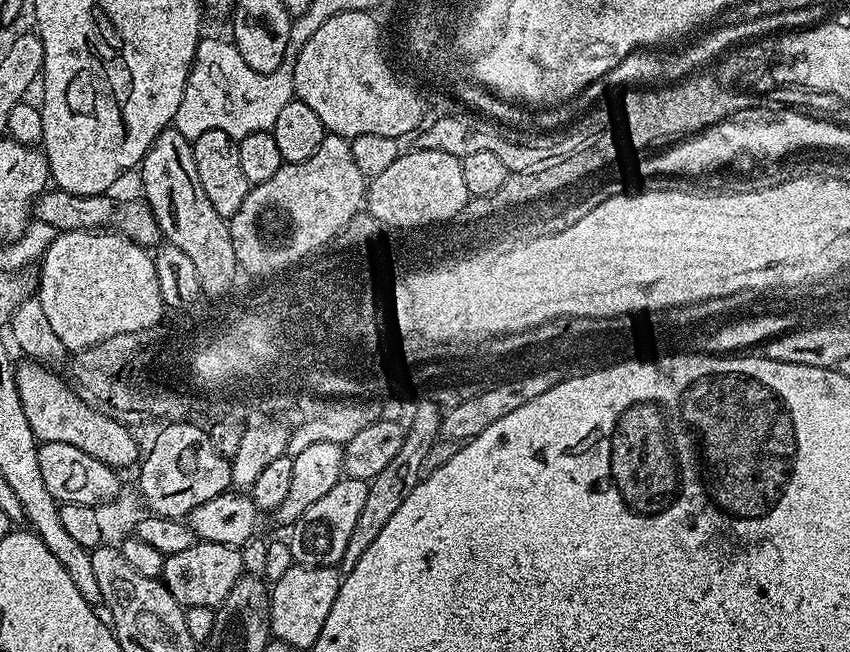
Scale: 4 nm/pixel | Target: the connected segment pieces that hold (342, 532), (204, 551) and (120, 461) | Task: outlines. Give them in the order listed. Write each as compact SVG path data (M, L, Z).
M342 478L330 491L322 494L318 502L306 506L306 510L290 525L290 534L286 539L290 546L290 554L295 563L302 566L314 566L315 568L330 568L339 565L346 546L358 523L358 514L362 514L362 505L366 503L369 481L349 480Z
M209 540L195 542L189 549L170 554L164 558L163 581L174 594L174 598L185 608L206 606L219 608L220 604L234 590L234 582L245 575L239 551L230 544L215 544Z
M24 360L15 367L16 385L19 398L23 404L30 430L39 443L46 441L69 443L78 450L83 450L92 458L112 466L117 470L133 466L139 461L139 441L128 432L122 422L105 412L91 410L80 400L73 387L66 381L62 382L45 365L36 361Z

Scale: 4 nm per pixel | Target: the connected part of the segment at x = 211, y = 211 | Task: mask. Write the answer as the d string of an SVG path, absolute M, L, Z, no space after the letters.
M169 126L165 128L163 131L160 132L158 138L155 139L155 142L152 144L152 148L150 149L150 151L148 151L141 160L138 168L138 173L139 172L140 178L142 180L142 188L144 190L144 193L142 194L145 203L148 205L149 208L152 209L152 213L155 214L156 224L160 228L161 235L165 238L165 241L167 243L172 244L178 250L182 250L182 252L186 254L188 258L190 258L190 262L192 262L194 265L194 270L197 271L198 284L201 293L206 298L208 296L210 298L218 298L214 300L220 300L220 297L226 295L233 288L238 274L240 275L240 267L237 262L236 255L234 254L234 244L233 240L230 238L227 219L218 214L218 210L216 210L214 206L211 205L210 198L207 197L206 190L203 189L202 182L199 181L198 170L197 167L194 165L191 141L187 140L187 138L182 136L182 134L180 134L180 132L175 127Z

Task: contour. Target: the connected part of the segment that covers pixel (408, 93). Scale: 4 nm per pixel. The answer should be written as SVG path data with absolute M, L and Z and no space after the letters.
M371 11L338 13L336 16L324 22L323 25L311 35L310 40L306 42L304 46L302 46L301 52L298 54L298 62L295 63L295 99L306 102L306 106L310 106L310 110L314 110L314 114L318 114L318 118L322 118L325 129L327 129L331 135L353 138L364 134L378 134L395 138L403 138L402 136L406 135L407 132L412 131L416 127L418 127L417 129L421 127L420 119L422 119L424 116L424 104L422 101L420 101L419 94L416 93L410 85L403 84L403 82L400 81L394 73L392 73L391 66L384 61L384 52L382 49L380 49L380 28L378 25L376 25L376 20L372 16L375 15L373 15Z

